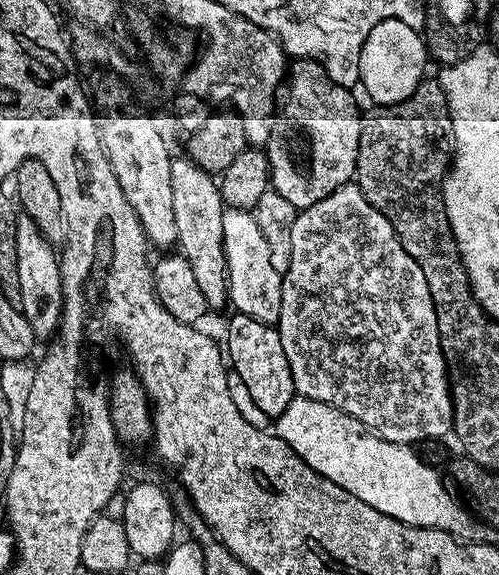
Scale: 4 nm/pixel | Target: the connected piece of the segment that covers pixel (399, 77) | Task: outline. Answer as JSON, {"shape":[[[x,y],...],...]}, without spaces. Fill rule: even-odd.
{"shape":[[[386,19],[378,23],[378,27],[370,31],[370,35],[366,35],[366,43],[360,52],[360,85],[368,92],[370,100],[377,101],[377,106],[397,105],[399,101],[405,101],[417,89],[420,82],[425,80],[424,68],[427,65],[430,65],[430,58],[423,36],[417,30],[406,27],[406,23],[398,19]]]}

